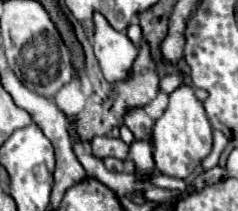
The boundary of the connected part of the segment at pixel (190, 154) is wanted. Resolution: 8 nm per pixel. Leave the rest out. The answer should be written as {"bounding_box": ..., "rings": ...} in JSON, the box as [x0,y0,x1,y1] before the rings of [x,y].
{"bounding_box":[152,86,212,178],"rings":[[[180,86],[170,94],[168,108],[156,120],[152,130],[152,146],[154,146],[154,162],[156,170],[174,178],[188,178],[192,168],[200,164],[212,150],[212,126],[204,112],[204,106],[196,100],[194,88]]]}

